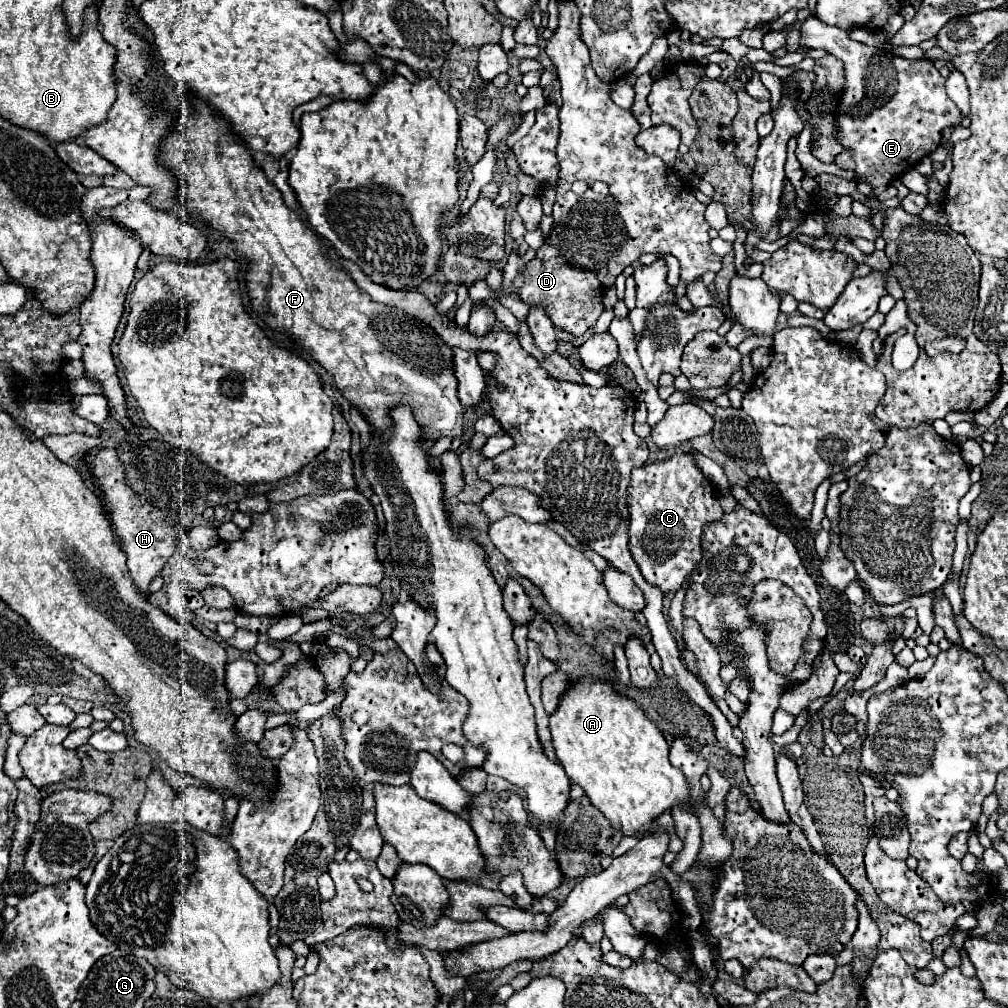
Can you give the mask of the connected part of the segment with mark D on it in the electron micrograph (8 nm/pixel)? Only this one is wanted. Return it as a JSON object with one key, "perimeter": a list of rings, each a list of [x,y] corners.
{"perimeter":[[[543,245],[537,251],[535,259],[525,265],[525,283],[521,287],[521,299],[527,305],[545,305],[545,311],[551,317],[553,325],[573,333],[575,337],[585,335],[603,313],[603,293],[605,289],[591,271],[571,267],[555,247]]]}

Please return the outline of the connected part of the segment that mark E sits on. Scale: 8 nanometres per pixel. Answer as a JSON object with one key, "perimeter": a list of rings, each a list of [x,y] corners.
{"perimeter":[[[807,17],[803,23],[799,23],[799,33],[801,33],[801,45],[813,49],[815,47],[825,49],[845,63],[847,83],[839,95],[839,103],[835,111],[835,133],[833,133],[835,141],[843,145],[843,151],[835,157],[835,165],[841,169],[855,171],[853,177],[855,183],[869,183],[873,189],[871,197],[885,191],[893,179],[913,169],[923,157],[931,155],[941,145],[941,133],[945,127],[959,125],[961,111],[947,97],[945,77],[937,71],[937,67],[931,61],[927,59],[909,61],[881,47],[869,47],[857,43],[849,37],[847,31],[839,27],[827,27],[817,17]]]}

